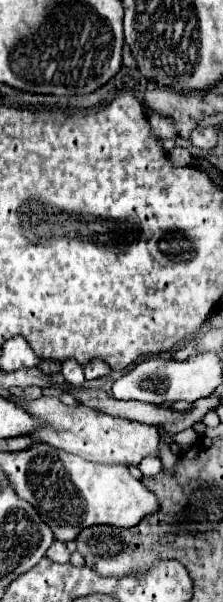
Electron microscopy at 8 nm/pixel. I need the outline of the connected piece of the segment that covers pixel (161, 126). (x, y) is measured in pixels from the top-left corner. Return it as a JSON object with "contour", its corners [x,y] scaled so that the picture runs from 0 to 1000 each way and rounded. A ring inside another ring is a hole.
{"contour":[[[673,191],[673,208],[682,208],[682,221],[726,228],[726,231],[780,231],[789,228],[789,214],[780,214],[780,201],[753,191]]]}

